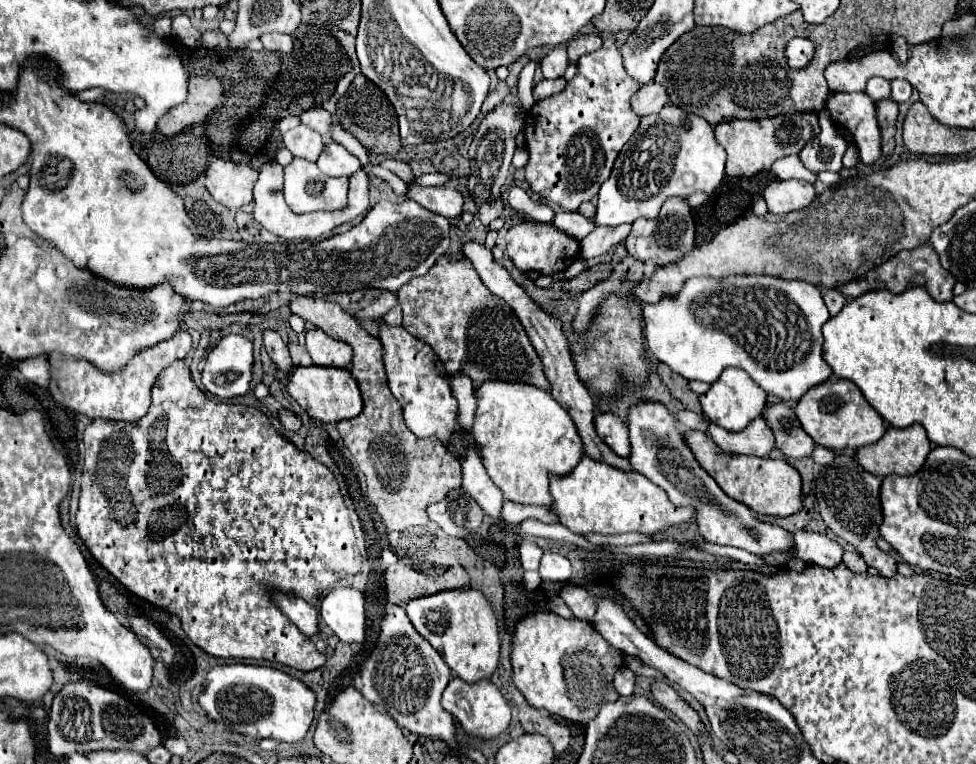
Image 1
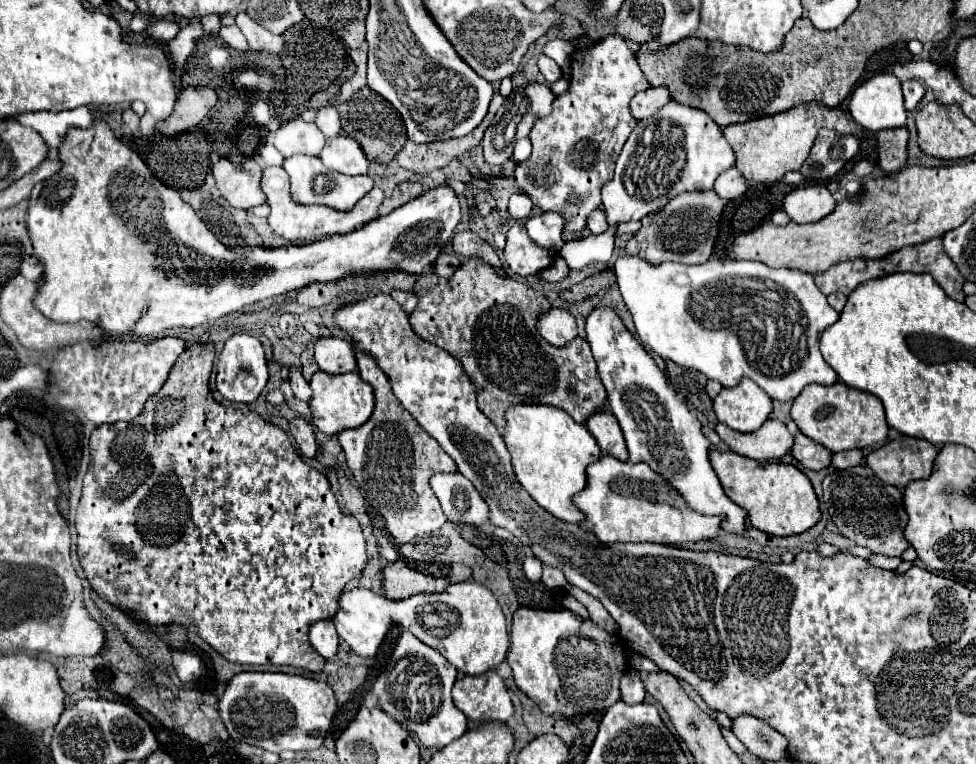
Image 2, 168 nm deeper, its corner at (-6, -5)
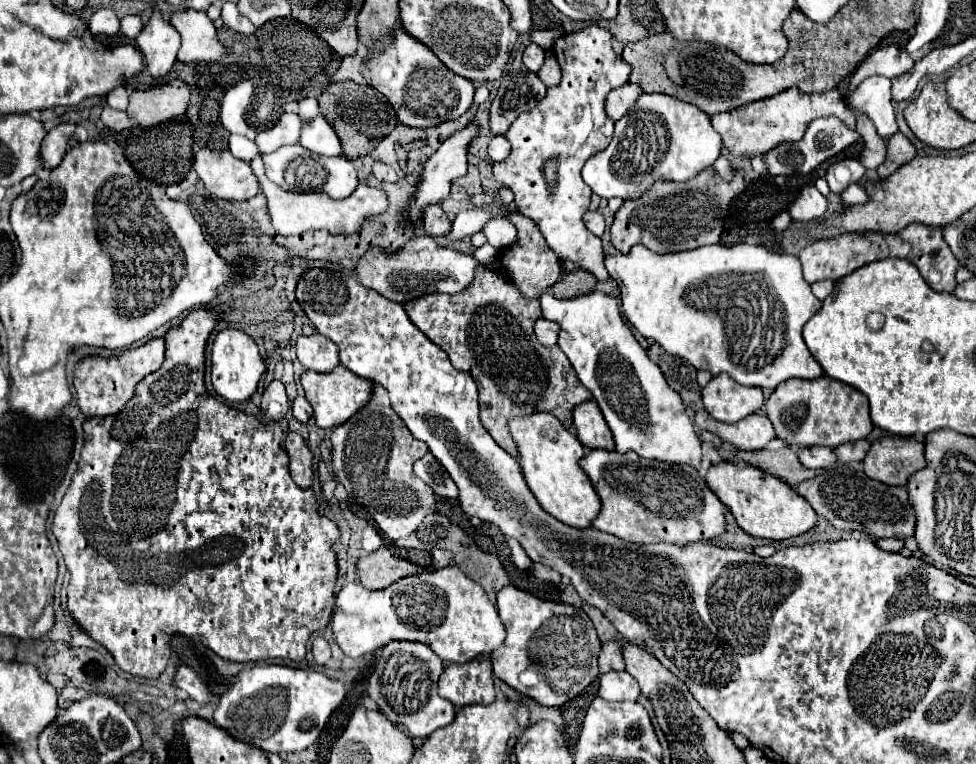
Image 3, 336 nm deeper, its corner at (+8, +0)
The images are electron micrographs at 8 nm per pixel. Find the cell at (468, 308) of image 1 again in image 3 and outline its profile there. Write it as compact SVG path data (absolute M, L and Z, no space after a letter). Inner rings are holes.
M477 264L477 276L473 284L459 294L425 294L417 300L409 300L403 304L409 320L439 348L449 354L451 364L457 370L465 370L473 376L479 390L479 410L481 410L481 424L493 436L493 440L511 456L517 456L515 442L509 436L507 420L513 416L533 414L533 412L551 412L557 416L565 428L571 426L571 412L577 404L591 400L591 392L577 380L573 366L569 364L567 356L561 352L559 346L543 346L533 332L535 320L541 316L539 300L527 300L521 296L517 286L501 276L497 268L487 264Z

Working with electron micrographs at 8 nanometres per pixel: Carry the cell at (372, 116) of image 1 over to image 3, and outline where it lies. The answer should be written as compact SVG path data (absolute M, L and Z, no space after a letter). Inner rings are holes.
M355 82L331 84L319 96L319 108L325 120L329 120L329 124L337 132L345 156L351 160L371 154L377 148L377 144L397 126L397 116L393 116L393 108L389 106L387 98L367 84Z

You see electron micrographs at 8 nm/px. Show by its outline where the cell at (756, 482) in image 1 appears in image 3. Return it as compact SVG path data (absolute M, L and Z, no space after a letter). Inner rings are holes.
M721 460L713 464L705 476L705 482L717 498L733 512L737 524L751 536L767 538L767 540L785 540L791 536L799 536L815 526L817 514L809 506L803 496L797 496L793 488L775 474L769 474L757 466L739 468L733 462Z

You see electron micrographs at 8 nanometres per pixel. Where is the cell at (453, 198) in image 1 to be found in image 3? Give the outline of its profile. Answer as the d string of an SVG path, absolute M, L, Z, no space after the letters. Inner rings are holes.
M375 162L373 174L375 174L375 178L381 180L381 182L395 182L395 180L397 180L397 174L393 172L393 168L389 168L389 166L383 164L383 162Z

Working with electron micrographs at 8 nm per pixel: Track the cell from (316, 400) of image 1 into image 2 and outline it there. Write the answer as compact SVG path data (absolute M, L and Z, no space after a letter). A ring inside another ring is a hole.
M317 371L311 377L311 389L313 389L313 401L311 401L313 425L327 435L337 435L339 431L359 427L373 413L373 405L375 405L373 387L369 383L365 383L353 371L345 373L345 375L329 375L329 373Z

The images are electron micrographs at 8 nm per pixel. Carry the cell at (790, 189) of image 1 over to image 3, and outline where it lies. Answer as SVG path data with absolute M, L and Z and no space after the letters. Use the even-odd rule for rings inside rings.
M813 184L803 186L795 200L789 204L789 214L795 222L815 222L825 214L825 210L827 200Z

